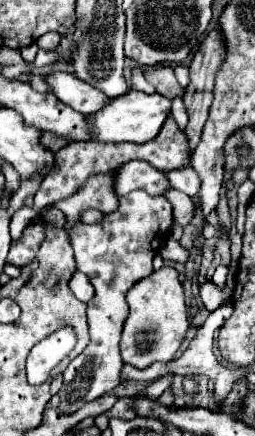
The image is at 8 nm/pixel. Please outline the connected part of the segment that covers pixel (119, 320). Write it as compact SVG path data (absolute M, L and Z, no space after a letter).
M133 190L131 194L119 198L119 206L115 212L105 214L101 222L97 224L83 224L83 222L75 222L71 226L71 246L75 250L75 260L77 260L77 270L87 274L93 288L95 288L95 296L93 300L87 304L87 318L89 318L89 336L91 342L89 346L67 366L67 370L63 372L63 386L59 390L59 414L75 414L83 404L111 392L117 384L119 384L119 372L123 368L123 360L119 354L119 338L121 338L121 330L123 330L123 322L127 320L127 302L125 302L125 294L127 290L139 282L141 278L147 278L153 268L149 268L149 252L145 252L145 246L159 234L169 234L173 224L173 206L165 196L149 196L145 190Z

